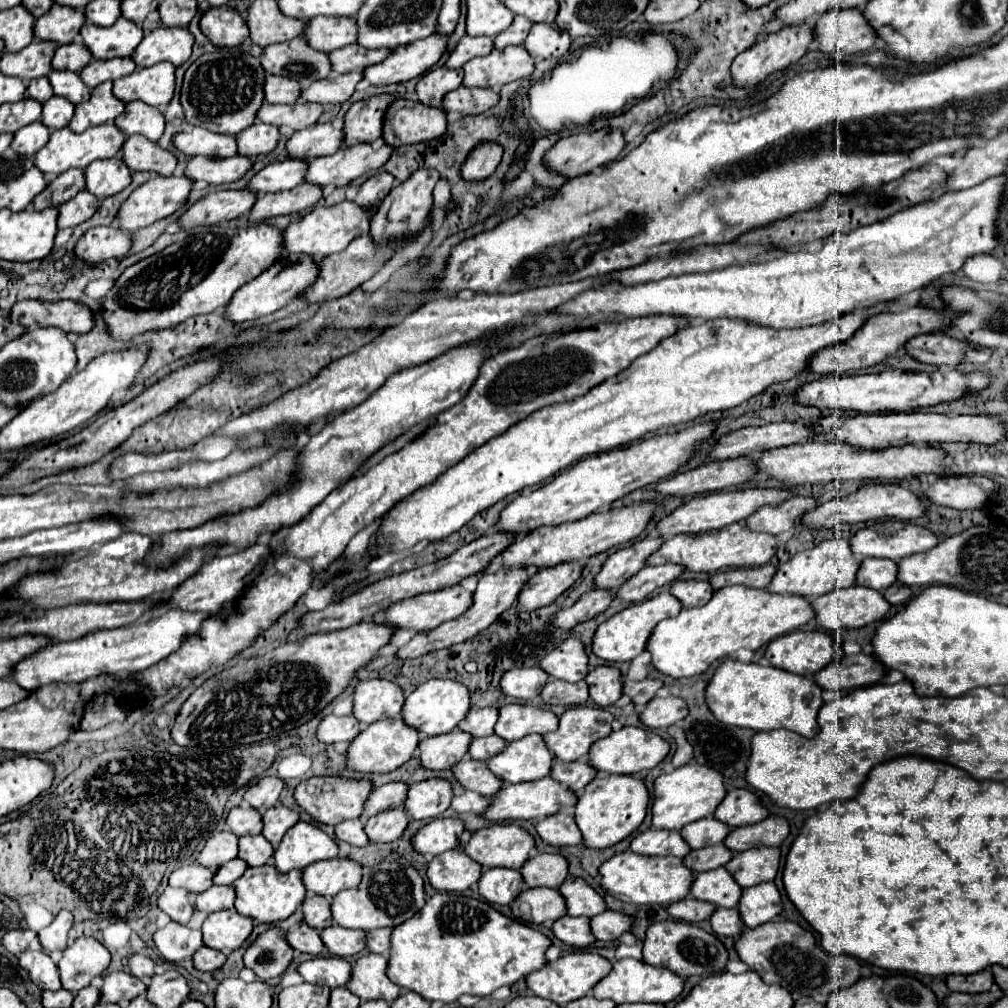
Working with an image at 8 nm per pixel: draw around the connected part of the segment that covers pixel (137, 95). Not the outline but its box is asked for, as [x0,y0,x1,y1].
[112,61,176,109]

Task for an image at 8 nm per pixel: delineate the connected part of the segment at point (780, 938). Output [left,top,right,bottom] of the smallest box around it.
[734,921,860,997]

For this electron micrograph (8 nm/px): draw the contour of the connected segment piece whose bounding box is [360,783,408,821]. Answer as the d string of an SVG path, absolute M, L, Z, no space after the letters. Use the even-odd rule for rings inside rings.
M388 783L388 785L372 789L368 799L366 799L366 803L364 803L364 811L362 811L360 819L366 821L368 817L372 817L376 813L402 807L404 793L408 793L408 785L406 783Z

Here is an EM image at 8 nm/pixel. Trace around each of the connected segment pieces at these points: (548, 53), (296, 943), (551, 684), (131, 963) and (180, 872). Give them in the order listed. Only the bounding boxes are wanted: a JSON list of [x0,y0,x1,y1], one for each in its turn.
[[522,23,570,59],[286,923,324,955],[540,679,588,705],[128,953,154,979],[168,865,212,893]]

